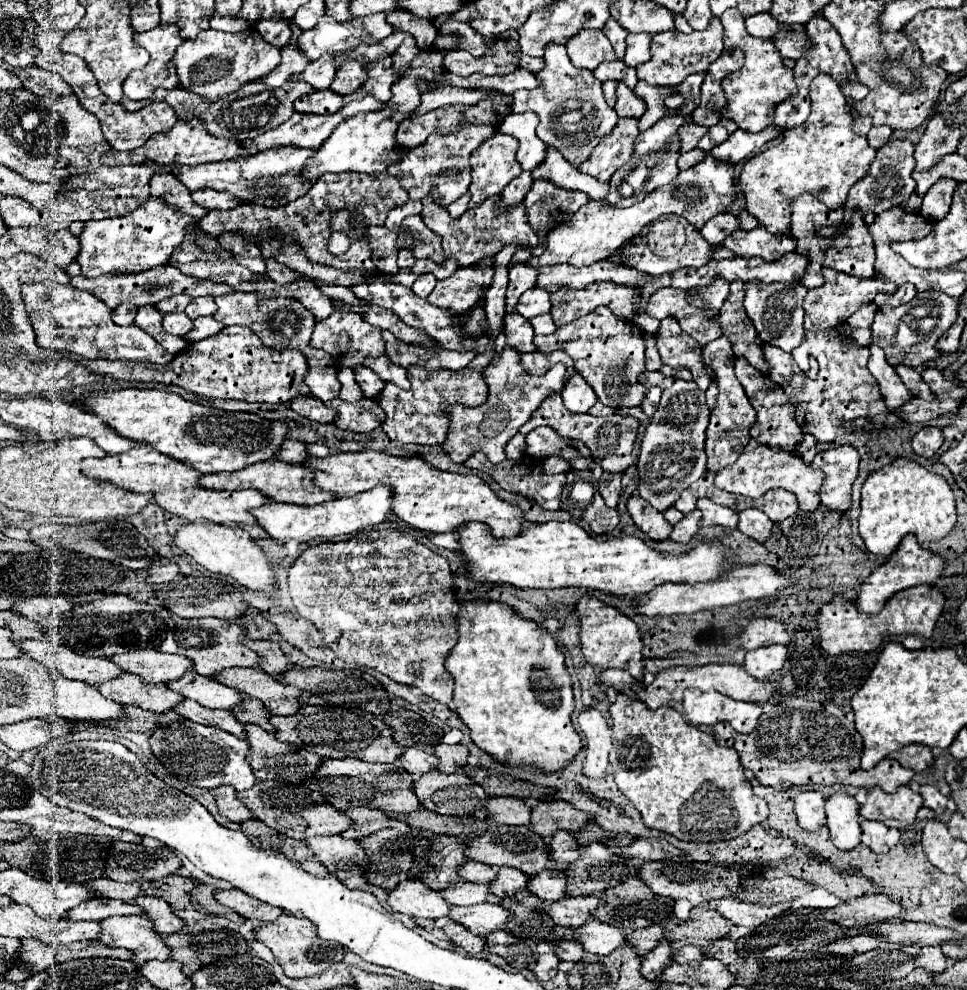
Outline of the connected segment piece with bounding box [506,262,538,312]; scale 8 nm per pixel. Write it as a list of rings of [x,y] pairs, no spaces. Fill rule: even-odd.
[[[518,262],[510,266],[510,284],[508,284],[508,292],[506,292],[506,312],[514,312],[516,302],[520,298],[522,292],[526,292],[528,288],[536,286],[536,274],[538,270],[528,266],[526,262]]]

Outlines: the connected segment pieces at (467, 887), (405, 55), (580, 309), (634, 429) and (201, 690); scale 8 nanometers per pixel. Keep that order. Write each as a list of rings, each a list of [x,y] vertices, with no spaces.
[[[456,880],[454,884],[450,884],[450,888],[442,890],[442,896],[452,906],[474,906],[490,898],[490,888],[486,884]]]
[[[408,36],[408,38],[400,44],[400,48],[392,54],[396,72],[398,72],[398,74],[402,74],[406,68],[410,68],[410,62],[412,62],[412,60],[414,60],[414,56],[418,56],[420,52],[422,52],[422,50],[418,48],[416,40],[414,40],[412,36]]]
[[[598,282],[580,290],[558,288],[558,292],[550,294],[552,302],[552,320],[556,326],[564,326],[580,316],[594,312],[598,306],[608,306],[622,320],[630,320],[634,316],[634,308],[640,300],[640,292],[630,286]]]
[[[554,394],[554,396],[546,398],[542,402],[542,406],[534,412],[534,416],[530,416],[530,420],[520,428],[520,434],[528,434],[536,426],[550,426],[560,436],[582,440],[592,450],[594,460],[606,472],[624,472],[628,466],[634,464],[632,450],[634,450],[634,440],[636,440],[640,424],[632,416],[612,414],[612,416],[606,416],[606,418],[598,418],[598,416],[590,416],[590,414],[576,414],[576,412],[566,410],[566,406],[562,404],[562,396],[560,394]]]
[[[194,670],[186,672],[180,680],[170,682],[168,688],[190,700],[196,700],[198,704],[202,704],[206,708],[232,710],[234,704],[240,704],[240,700],[246,698],[236,688],[224,686],[218,680],[208,678],[208,676],[198,676],[198,672],[194,672]]]

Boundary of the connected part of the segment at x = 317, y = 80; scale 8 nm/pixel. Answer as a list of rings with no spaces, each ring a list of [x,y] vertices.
[[[320,56],[318,60],[310,62],[306,72],[292,76],[290,80],[302,80],[302,82],[312,84],[314,90],[326,90],[326,88],[330,88],[336,70],[338,70],[336,56]]]

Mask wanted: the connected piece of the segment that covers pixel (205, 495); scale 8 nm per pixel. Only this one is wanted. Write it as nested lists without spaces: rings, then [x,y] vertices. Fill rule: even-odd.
[[[138,444],[136,448],[112,456],[108,454],[104,460],[90,460],[84,464],[86,474],[92,480],[108,480],[132,492],[152,492],[158,506],[164,510],[182,516],[186,520],[212,520],[218,524],[234,524],[234,526],[254,526],[258,520],[250,514],[250,510],[260,508],[260,504],[268,504],[266,496],[256,490],[206,490],[198,488],[198,480],[202,474],[190,468],[190,464],[182,464],[182,460],[174,460],[164,456],[150,444]]]

